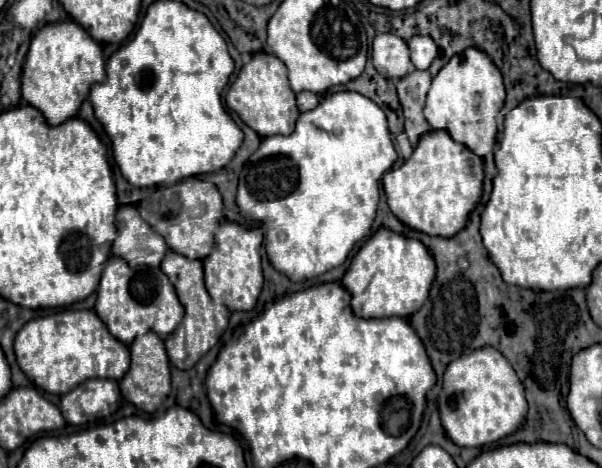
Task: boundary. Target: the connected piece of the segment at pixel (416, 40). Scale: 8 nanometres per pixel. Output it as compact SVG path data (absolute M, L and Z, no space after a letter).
M412 36L408 40L408 48L410 48L410 60L412 60L414 68L418 68L418 70L426 70L438 52L438 48L430 36Z

